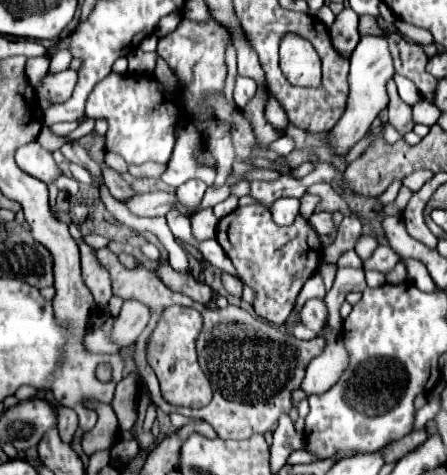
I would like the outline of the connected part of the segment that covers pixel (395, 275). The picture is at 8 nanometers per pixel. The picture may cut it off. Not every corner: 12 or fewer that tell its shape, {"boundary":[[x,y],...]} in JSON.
{"boundary":[[402,262],[386,274],[388,284],[406,282],[406,268]]}

